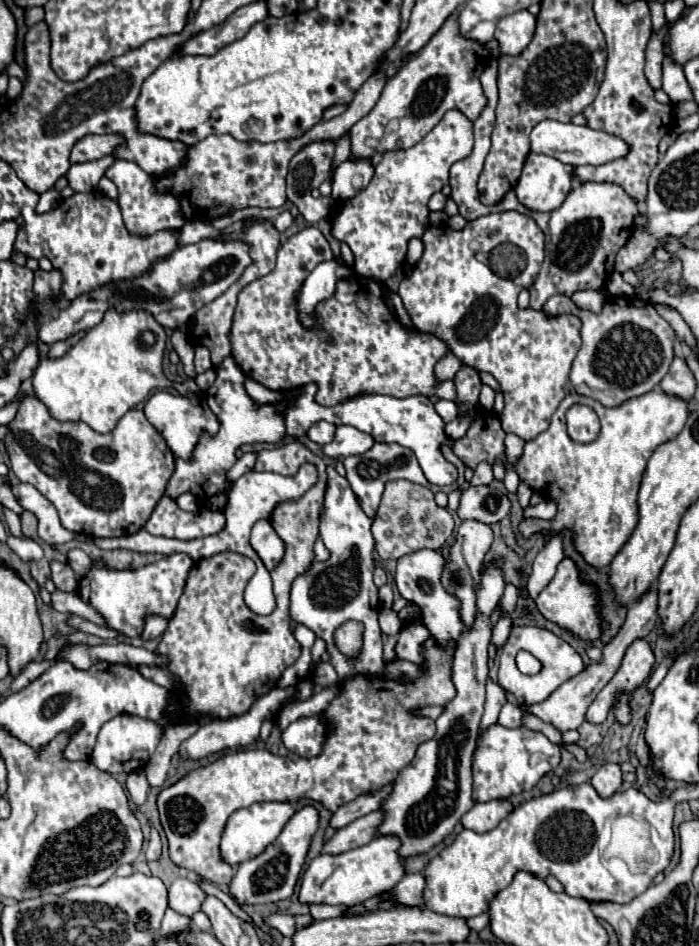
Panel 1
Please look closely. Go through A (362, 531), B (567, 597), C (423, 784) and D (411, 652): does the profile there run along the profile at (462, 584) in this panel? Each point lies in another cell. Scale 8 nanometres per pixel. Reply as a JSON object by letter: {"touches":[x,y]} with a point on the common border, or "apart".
{"A":"apart","B":"apart","C":{"touches":[476,599]},"D":"apart"}

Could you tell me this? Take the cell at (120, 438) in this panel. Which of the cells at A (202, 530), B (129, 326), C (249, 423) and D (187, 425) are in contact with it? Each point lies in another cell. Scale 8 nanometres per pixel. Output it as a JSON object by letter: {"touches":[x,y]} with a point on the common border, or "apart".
{"A":{"touches":[152,510]},"B":{"touches":[79,421]},"C":{"touches":[170,476]},"D":{"touches":[159,432]}}

